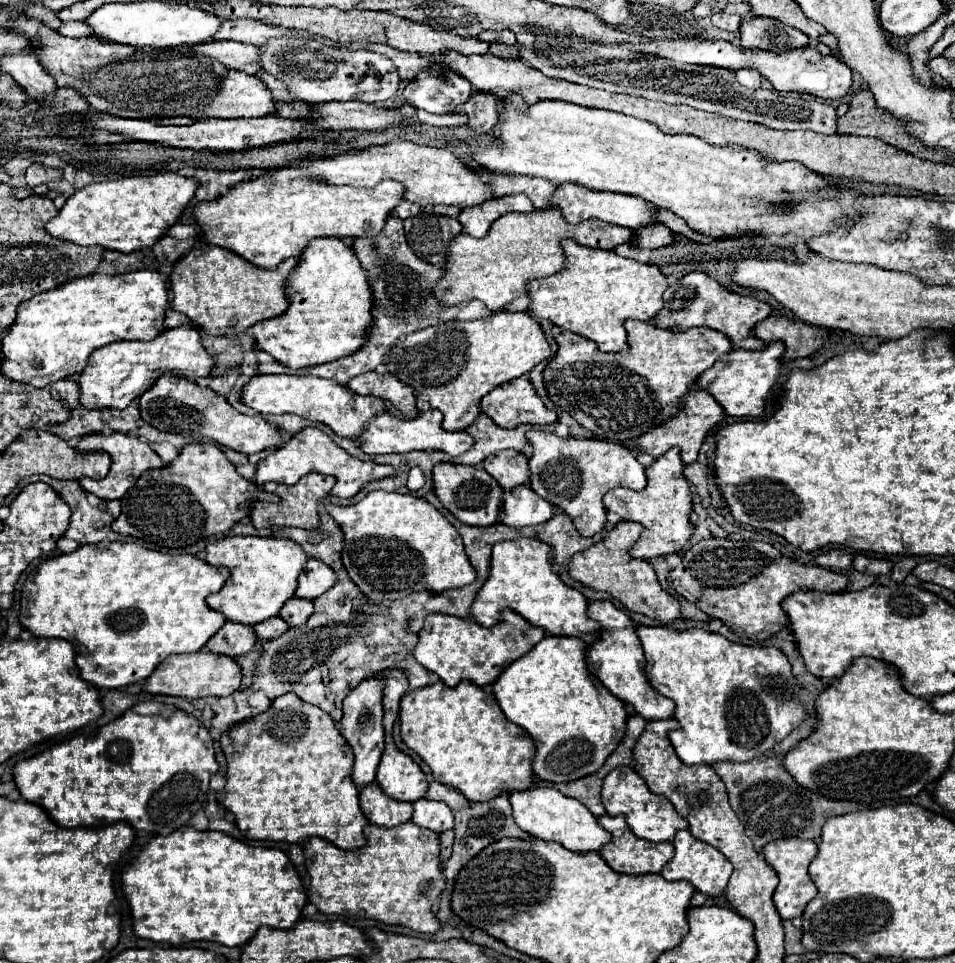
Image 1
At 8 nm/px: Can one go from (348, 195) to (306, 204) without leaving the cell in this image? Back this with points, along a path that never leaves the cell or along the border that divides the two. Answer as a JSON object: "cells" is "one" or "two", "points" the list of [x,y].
{"cells":"one","points":[[328,206]]}

